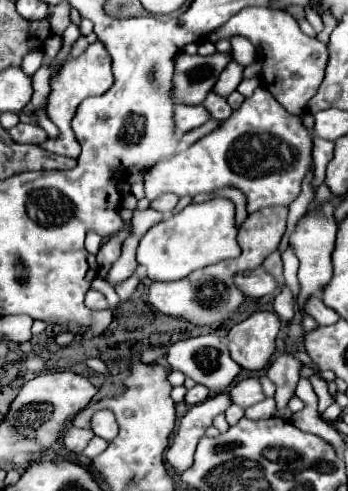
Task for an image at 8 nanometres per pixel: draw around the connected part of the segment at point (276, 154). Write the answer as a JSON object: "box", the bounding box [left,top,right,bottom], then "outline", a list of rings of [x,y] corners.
{"box":[144,86,311,214],"outline":[[[259,86],[253,92],[253,96],[245,98],[245,102],[237,110],[233,110],[233,114],[219,128],[199,138],[187,150],[175,154],[173,158],[161,160],[153,168],[149,168],[144,176],[145,197],[151,200],[167,192],[175,192],[179,198],[215,194],[223,186],[233,186],[245,194],[247,214],[253,214],[269,206],[289,206],[299,196],[301,182],[311,168],[311,146],[311,132],[303,126],[303,122],[297,116],[283,110],[283,106],[275,102],[271,92]]]}

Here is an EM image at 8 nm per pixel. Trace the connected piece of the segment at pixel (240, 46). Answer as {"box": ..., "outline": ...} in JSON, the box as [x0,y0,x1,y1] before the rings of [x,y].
{"box":[230,36,256,67],"outline":[[[235,36],[230,40],[232,46],[232,59],[243,65],[244,67],[250,65],[256,60],[255,47],[249,40]]]}

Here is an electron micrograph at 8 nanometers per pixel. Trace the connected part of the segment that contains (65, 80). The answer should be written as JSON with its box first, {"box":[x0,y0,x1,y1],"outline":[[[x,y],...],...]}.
{"box":[43,40,113,158],"outline":[[[97,40],[93,44],[89,44],[87,52],[81,54],[79,58],[71,58],[65,62],[65,66],[59,70],[59,74],[55,74],[51,78],[51,94],[49,94],[49,100],[47,100],[46,112],[49,119],[61,130],[59,138],[51,138],[43,144],[45,150],[49,152],[55,152],[55,154],[61,154],[61,156],[73,156],[77,158],[79,152],[81,152],[81,146],[73,134],[71,122],[73,116],[75,116],[75,110],[77,106],[89,98],[89,96],[99,96],[103,94],[107,88],[111,88],[111,82],[113,82],[113,70],[111,70],[111,56],[107,54],[105,46]]]}

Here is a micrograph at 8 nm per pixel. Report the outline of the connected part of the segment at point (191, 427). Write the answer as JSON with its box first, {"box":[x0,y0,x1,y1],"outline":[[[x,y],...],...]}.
{"box":[165,390,231,474],"outline":[[[225,390],[225,392],[219,392],[211,398],[207,398],[201,404],[191,406],[189,412],[181,418],[173,444],[165,452],[167,464],[177,474],[183,474],[183,470],[187,470],[191,466],[197,442],[203,438],[205,430],[213,424],[213,418],[217,414],[223,414],[229,406],[231,406],[231,394]]]}

